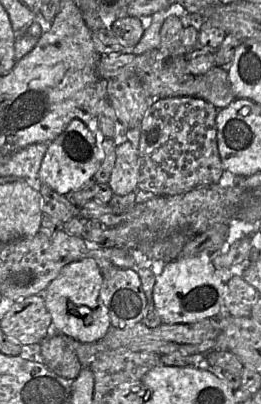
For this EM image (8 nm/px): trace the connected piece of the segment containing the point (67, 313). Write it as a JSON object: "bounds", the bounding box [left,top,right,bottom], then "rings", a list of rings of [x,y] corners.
{"bounds":[43,259,111,343],"rings":[[[81,259],[63,267],[43,293],[52,319],[52,332],[82,343],[101,340],[111,329],[109,310],[102,301],[103,275],[93,259]]]}

